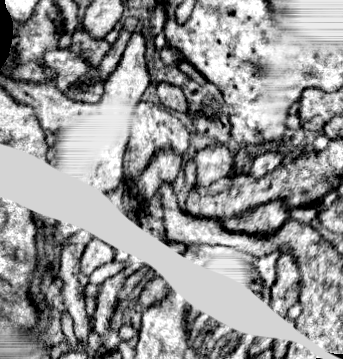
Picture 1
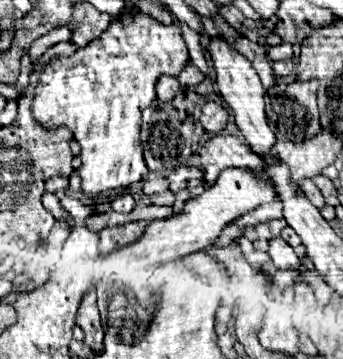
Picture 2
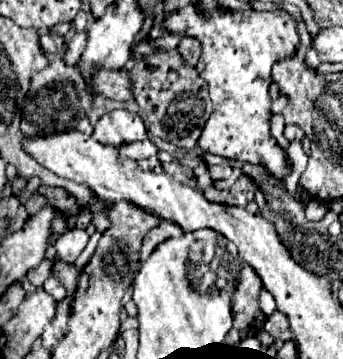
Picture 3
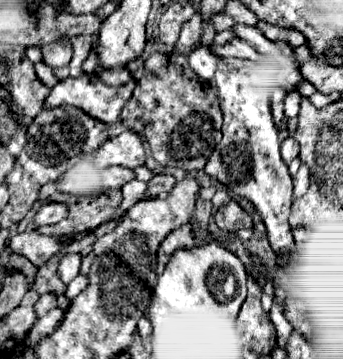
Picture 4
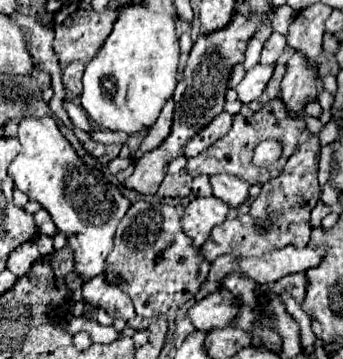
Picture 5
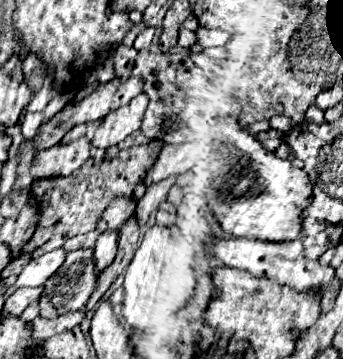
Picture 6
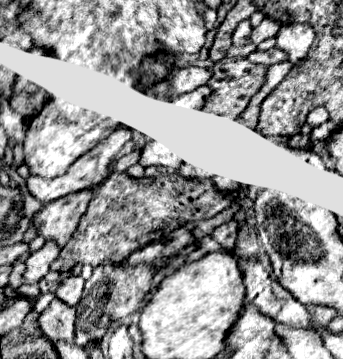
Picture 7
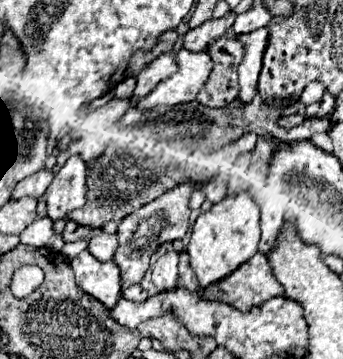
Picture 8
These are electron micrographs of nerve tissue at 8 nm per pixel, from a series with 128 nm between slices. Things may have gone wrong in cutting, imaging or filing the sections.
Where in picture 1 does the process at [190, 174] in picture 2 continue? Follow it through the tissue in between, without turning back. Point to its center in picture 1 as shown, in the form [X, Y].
[211, 166]

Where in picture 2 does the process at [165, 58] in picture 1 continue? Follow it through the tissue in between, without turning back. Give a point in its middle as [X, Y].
[191, 76]

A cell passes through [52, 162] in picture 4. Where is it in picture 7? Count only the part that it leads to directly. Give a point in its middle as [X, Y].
[189, 79]

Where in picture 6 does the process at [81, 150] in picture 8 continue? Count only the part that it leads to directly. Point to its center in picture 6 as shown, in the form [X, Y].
[18, 231]

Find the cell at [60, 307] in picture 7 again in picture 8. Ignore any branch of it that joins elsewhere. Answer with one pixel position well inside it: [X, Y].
[101, 281]

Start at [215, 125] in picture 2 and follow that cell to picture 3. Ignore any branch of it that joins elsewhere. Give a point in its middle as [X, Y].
[118, 86]

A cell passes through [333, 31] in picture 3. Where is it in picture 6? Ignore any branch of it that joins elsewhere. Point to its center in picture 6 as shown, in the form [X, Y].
[330, 98]

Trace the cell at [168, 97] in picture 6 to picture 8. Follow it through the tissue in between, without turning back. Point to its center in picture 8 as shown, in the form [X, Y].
[228, 53]

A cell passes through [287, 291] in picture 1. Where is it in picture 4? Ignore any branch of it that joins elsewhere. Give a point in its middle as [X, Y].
[255, 335]

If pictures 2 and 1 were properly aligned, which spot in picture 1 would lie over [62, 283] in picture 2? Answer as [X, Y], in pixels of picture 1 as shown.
[314, 257]

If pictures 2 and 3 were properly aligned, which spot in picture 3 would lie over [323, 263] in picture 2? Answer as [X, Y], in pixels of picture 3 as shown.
[38, 254]

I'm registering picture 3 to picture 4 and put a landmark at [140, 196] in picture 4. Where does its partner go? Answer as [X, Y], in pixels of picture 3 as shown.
[140, 173]

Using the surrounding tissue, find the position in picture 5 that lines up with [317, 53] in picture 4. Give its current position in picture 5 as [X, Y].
[23, 322]

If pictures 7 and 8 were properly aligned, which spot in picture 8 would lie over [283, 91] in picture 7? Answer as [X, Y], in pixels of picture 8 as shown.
[275, 70]

